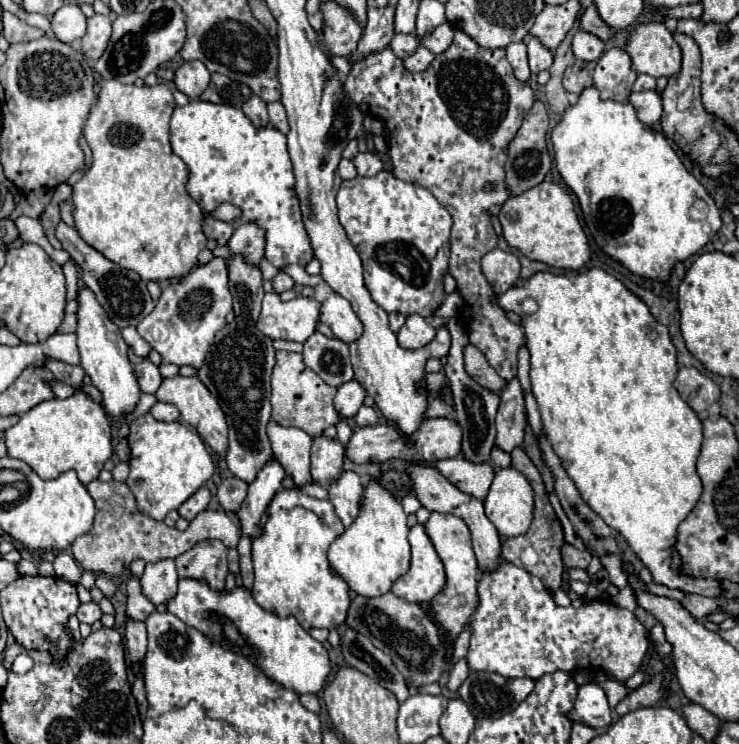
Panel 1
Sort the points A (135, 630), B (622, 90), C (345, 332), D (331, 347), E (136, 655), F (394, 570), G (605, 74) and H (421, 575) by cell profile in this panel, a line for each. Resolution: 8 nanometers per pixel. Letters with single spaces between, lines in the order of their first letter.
A E
B G
C
D
F
H

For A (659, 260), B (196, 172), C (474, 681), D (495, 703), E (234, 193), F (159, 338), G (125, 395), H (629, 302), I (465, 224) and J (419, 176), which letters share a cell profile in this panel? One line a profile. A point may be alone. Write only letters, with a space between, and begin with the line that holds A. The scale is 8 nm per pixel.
A
B E
C D
F
G
H
I J

